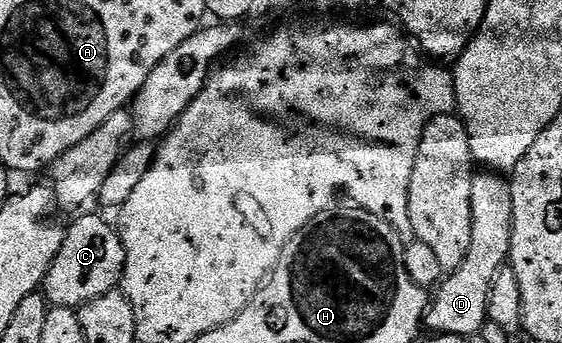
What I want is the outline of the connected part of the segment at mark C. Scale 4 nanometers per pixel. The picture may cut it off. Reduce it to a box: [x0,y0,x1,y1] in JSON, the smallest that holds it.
[43,213,125,308]

